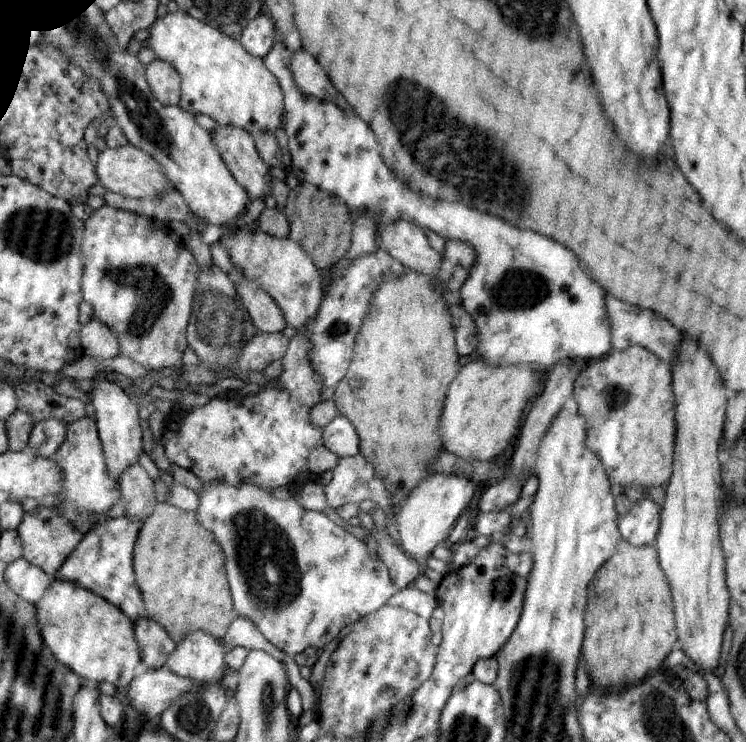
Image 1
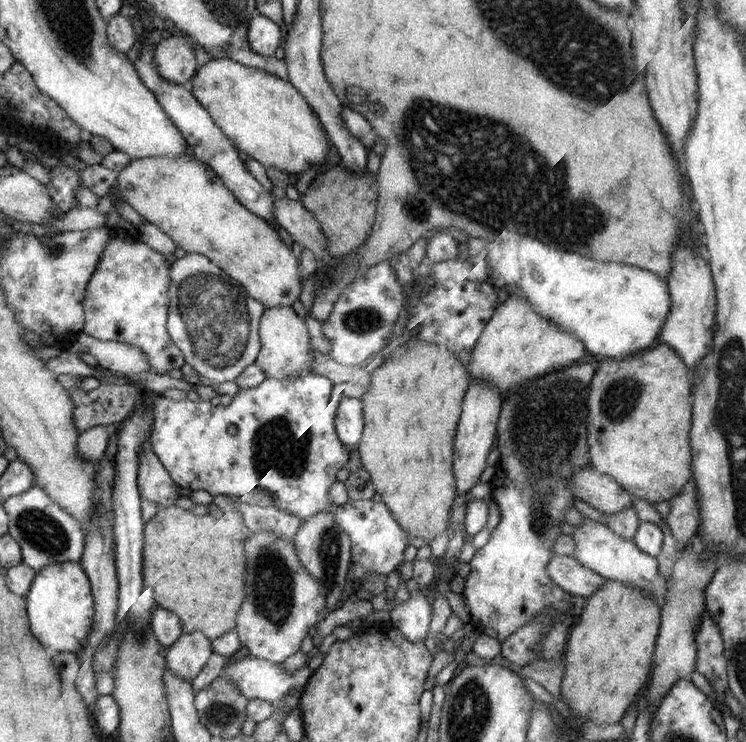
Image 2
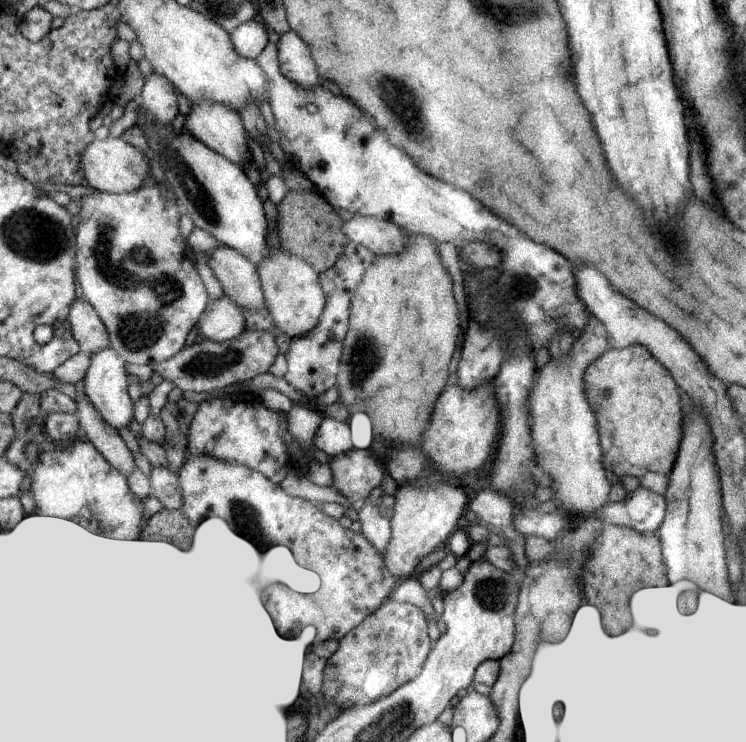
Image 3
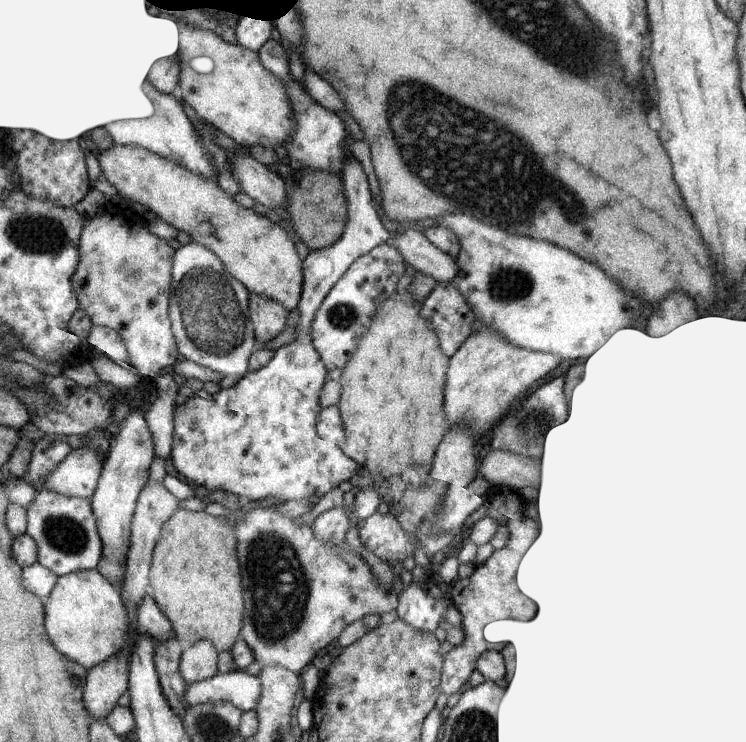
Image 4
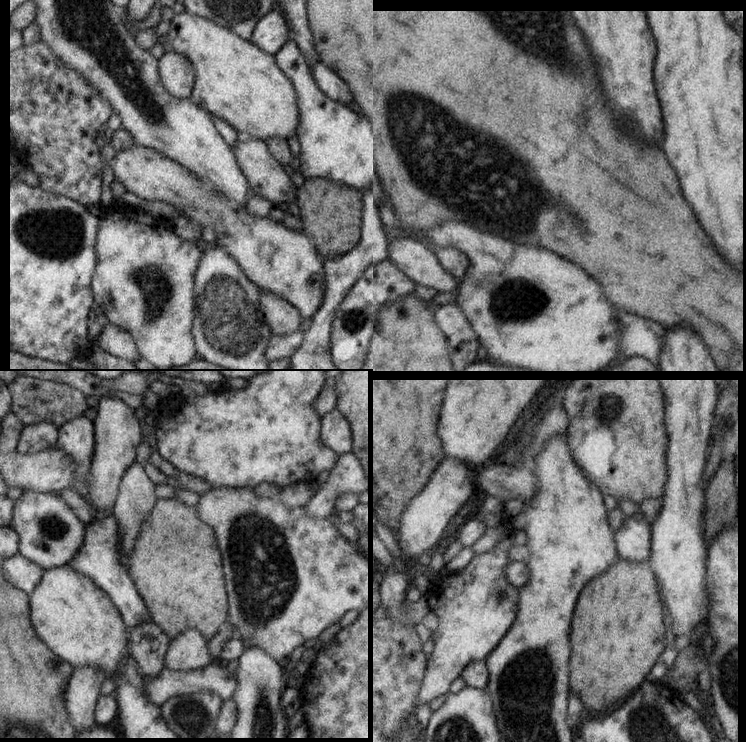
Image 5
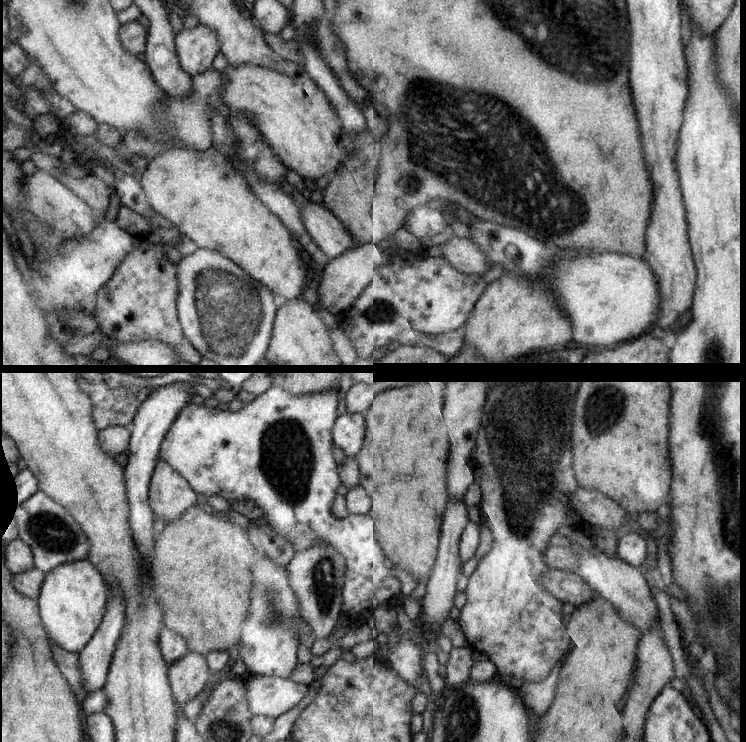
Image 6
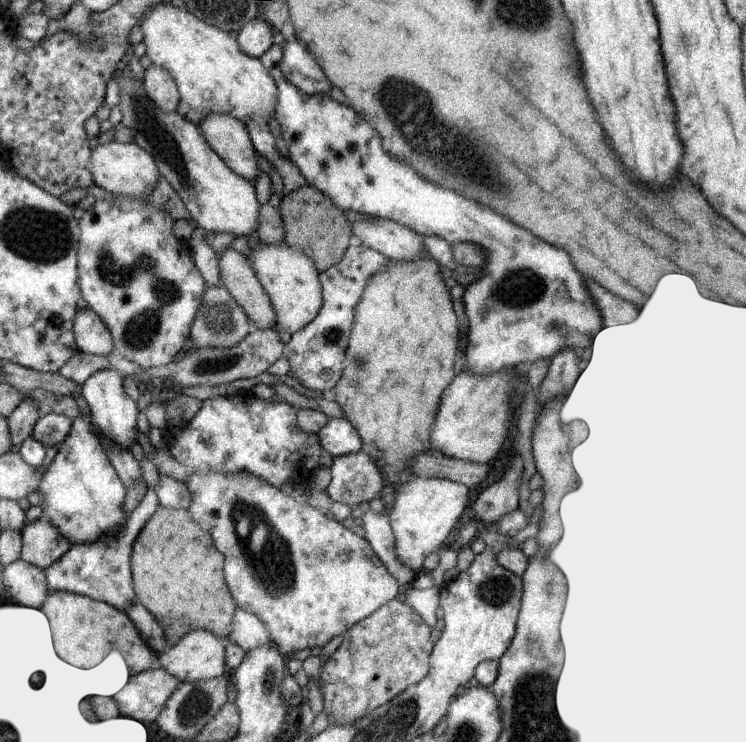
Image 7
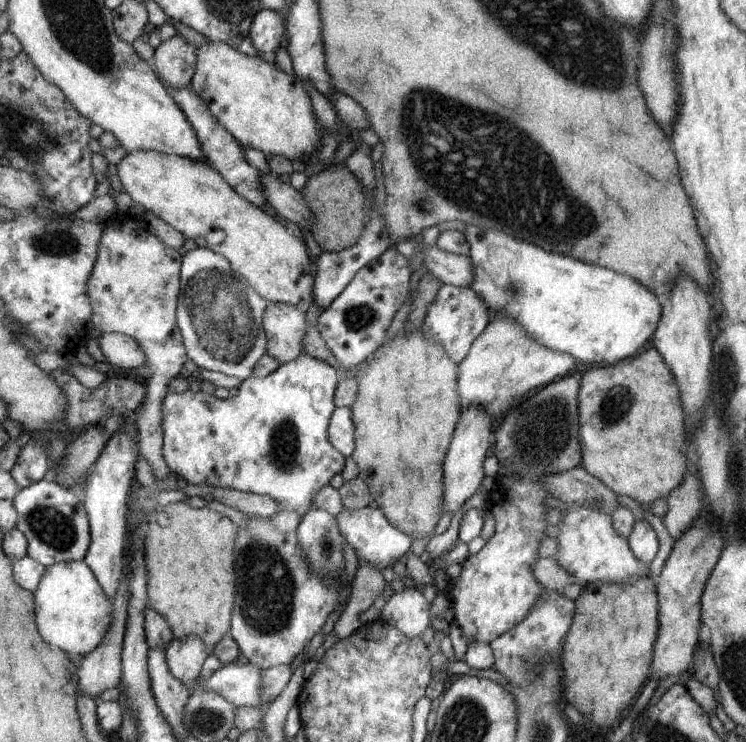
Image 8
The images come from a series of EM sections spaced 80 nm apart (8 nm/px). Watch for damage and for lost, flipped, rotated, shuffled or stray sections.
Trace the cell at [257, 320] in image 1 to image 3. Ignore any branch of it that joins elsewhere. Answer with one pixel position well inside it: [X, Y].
[239, 277]

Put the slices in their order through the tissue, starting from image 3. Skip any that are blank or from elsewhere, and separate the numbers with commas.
3, 7, 1, 5, 4, 8, 2, 6

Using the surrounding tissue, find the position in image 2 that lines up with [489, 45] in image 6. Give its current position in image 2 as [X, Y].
[495, 69]

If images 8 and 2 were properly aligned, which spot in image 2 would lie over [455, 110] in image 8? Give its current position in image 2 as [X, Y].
[449, 117]

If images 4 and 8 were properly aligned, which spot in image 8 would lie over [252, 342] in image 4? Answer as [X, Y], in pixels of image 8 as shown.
[262, 347]

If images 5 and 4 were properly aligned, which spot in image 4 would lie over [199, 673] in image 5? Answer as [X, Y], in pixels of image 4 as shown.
[215, 682]

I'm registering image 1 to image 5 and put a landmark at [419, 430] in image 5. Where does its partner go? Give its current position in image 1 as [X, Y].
[428, 422]

